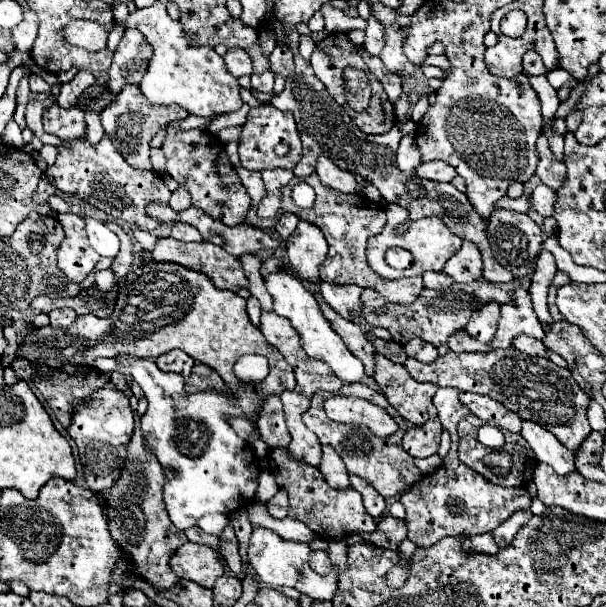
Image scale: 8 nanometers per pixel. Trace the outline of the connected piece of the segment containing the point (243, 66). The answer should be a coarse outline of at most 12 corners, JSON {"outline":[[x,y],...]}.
{"outline":[[242,48],[224,56],[228,70],[238,78],[252,74],[250,56]]}

